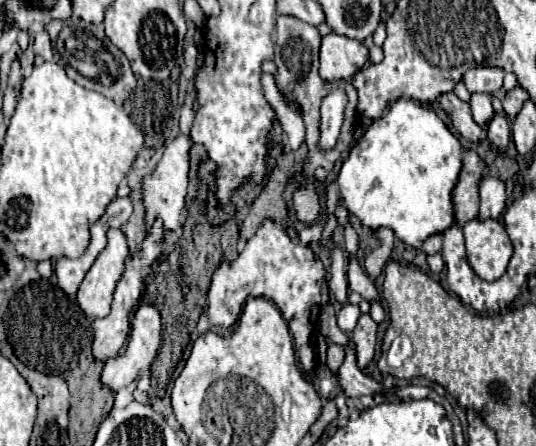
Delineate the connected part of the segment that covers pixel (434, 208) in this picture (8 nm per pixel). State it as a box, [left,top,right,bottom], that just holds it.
[338,97,462,249]

